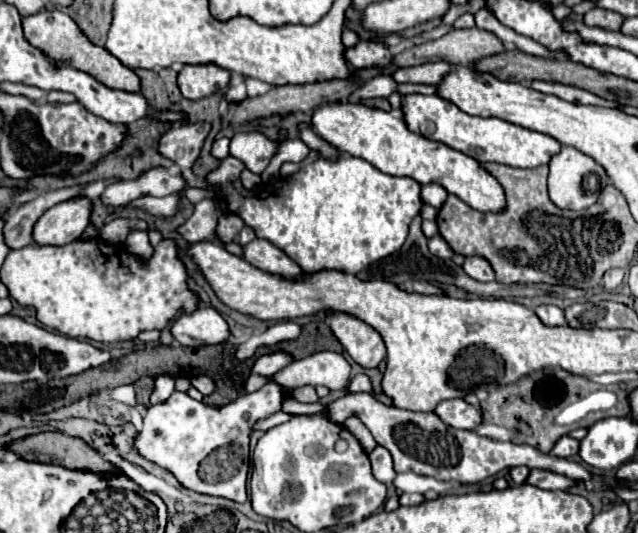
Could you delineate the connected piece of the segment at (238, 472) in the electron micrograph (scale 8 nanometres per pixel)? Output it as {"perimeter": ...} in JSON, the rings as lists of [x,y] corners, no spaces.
{"perimeter":[[[268,384],[254,394],[246,394],[222,408],[206,406],[188,394],[174,392],[164,404],[150,406],[144,414],[144,430],[136,438],[138,452],[150,462],[170,470],[178,482],[194,492],[224,496],[246,502],[246,478],[250,468],[248,436],[256,420],[280,410],[282,392],[278,384]]]}

